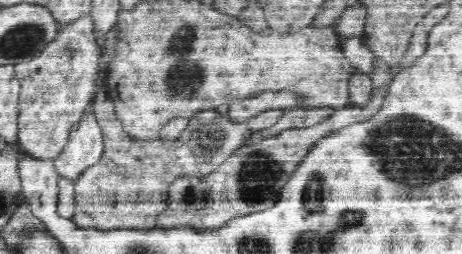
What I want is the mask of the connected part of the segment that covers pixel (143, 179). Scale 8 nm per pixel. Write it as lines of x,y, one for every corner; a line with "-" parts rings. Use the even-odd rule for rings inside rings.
100,90
95,94
94,113
96,113
96,119
100,120
99,125
102,127
104,133
105,149
98,164
87,168
75,180
75,201
76,202
108,202
110,198
116,200
116,196
120,196
118,200
152,200
156,202
158,200
158,192
164,194
168,192
168,186
176,179
176,176
180,174
192,174
192,176
208,176
213,172
216,172
220,168
220,164
224,164
238,148
250,144
250,138
254,134
254,130
249,127
246,121
236,122
230,119
230,114
226,112
216,112
214,110
202,111
192,116
189,119
187,129
182,132
180,138
176,142
164,143
160,139
151,141
134,141
130,137
126,136
122,123
116,118
116,111
110,110
115,108
114,102
107,95
105,90

